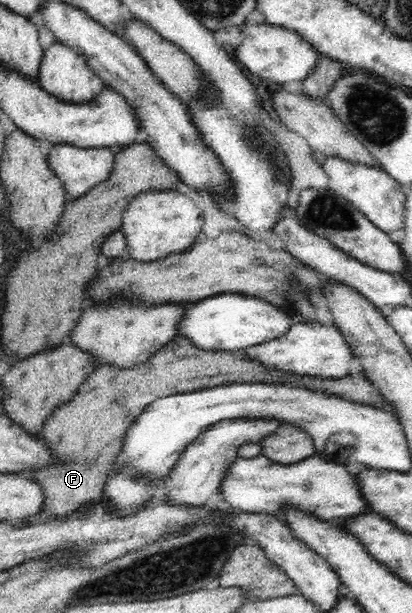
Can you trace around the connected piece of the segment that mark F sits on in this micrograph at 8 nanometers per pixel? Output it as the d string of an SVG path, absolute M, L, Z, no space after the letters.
M176 333L152 358L134 367L134 369L113 369L113 367L108 365L99 365L86 378L86 381L80 384L78 391L70 399L58 404L58 407L46 417L46 421L44 421L38 435L39 441L42 441L43 445L48 447L48 452L52 456L51 462L25 471L29 479L34 481L35 485L38 485L43 493L43 501L39 507L38 517L48 519L48 521L50 521L50 517L66 519L74 517L74 513L78 513L80 509L89 509L95 503L100 503L106 479L111 474L115 458L119 455L120 449L122 449L123 436L126 435L126 431L134 423L135 419L156 399L231 383L298 384L300 387L317 388L317 391L329 392L330 395L344 396L346 399L354 400L356 403L389 409L385 399L383 399L382 395L378 395L376 386L366 378L364 372L360 372L355 377L346 376L340 379L312 377L299 379L299 377L287 377L287 375L271 371L271 369L267 369L267 367L263 367L259 363L247 361L237 352L201 350L191 345L186 338L179 337L178 333Z

